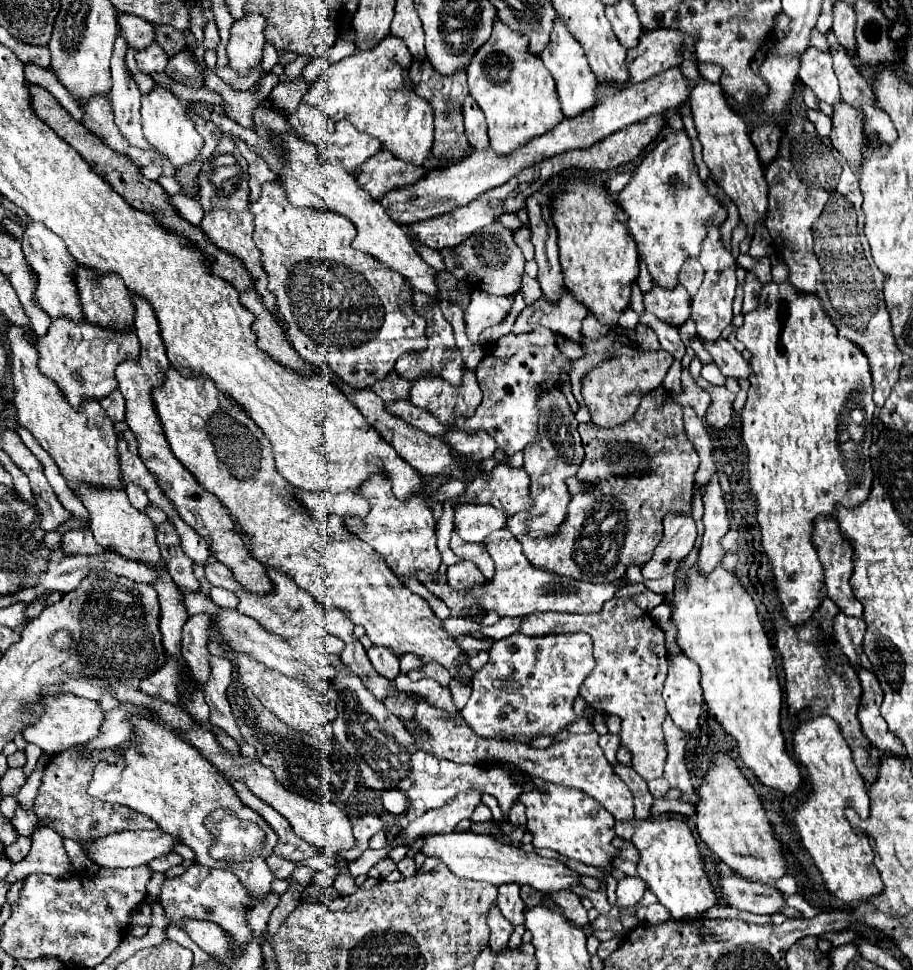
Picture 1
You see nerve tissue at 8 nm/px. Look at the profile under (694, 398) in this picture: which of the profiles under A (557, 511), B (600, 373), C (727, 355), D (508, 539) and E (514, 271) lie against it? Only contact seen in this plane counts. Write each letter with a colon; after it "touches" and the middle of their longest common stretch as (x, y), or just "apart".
A: touches (583, 448)
B: touches (631, 418)
C: apart
D: touches (557, 574)
E: apart

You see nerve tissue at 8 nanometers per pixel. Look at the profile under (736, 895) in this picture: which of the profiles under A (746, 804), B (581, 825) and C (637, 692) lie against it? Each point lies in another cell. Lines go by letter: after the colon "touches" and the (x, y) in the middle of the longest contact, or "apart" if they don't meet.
A: touches (749, 879)
B: apart
C: apart

